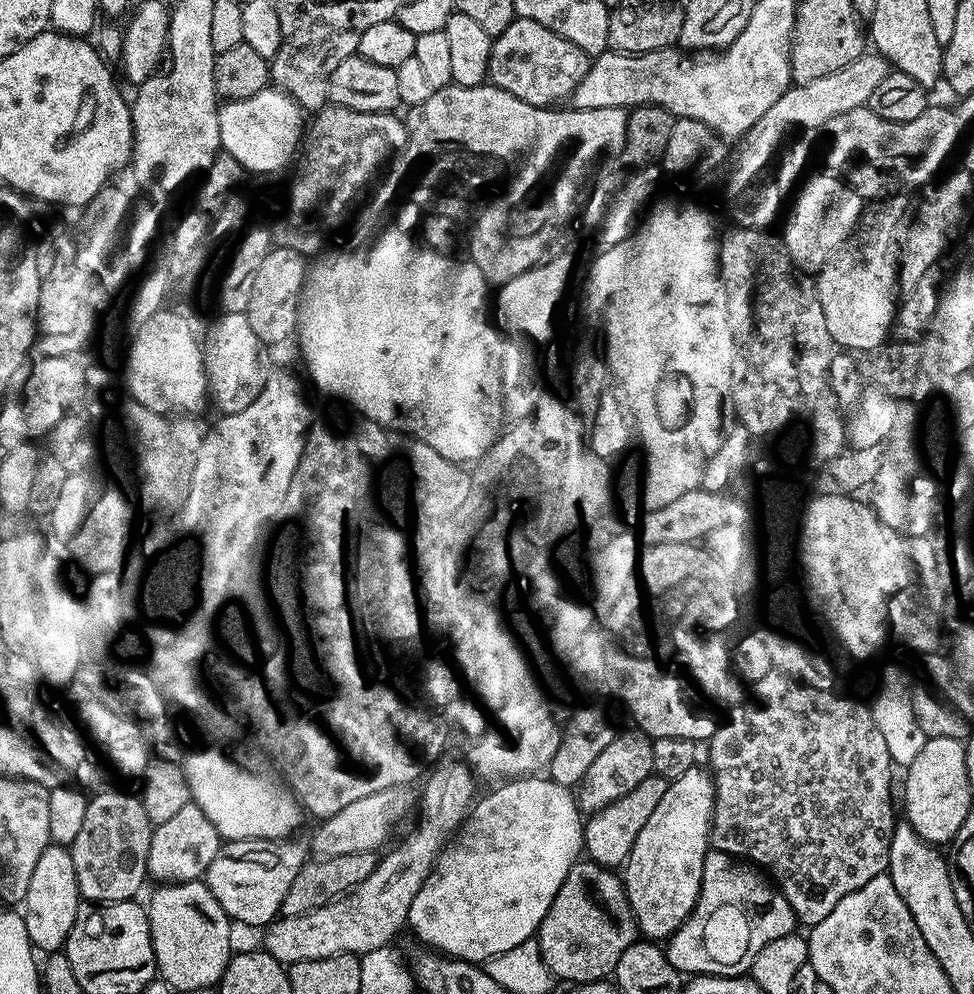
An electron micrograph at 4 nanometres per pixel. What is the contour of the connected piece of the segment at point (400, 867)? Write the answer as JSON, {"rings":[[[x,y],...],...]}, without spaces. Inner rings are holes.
{"rings":[[[446,760],[437,763],[431,769],[432,777],[431,772],[427,777],[428,785],[420,800],[421,824],[393,852],[386,853],[384,857],[381,855],[373,872],[352,891],[313,912],[273,920],[263,933],[263,951],[287,966],[342,954],[380,952],[388,948],[387,944],[399,934],[400,927],[405,927],[410,902],[414,902],[436,863],[436,857],[444,851],[474,803],[471,786],[474,777],[468,766]]]}

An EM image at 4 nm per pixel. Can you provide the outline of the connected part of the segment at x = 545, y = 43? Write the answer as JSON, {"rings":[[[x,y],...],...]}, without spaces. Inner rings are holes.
{"rings":[[[516,18],[491,41],[486,57],[486,80],[526,104],[546,108],[569,99],[589,63],[584,52],[561,36],[538,26],[538,22]]]}

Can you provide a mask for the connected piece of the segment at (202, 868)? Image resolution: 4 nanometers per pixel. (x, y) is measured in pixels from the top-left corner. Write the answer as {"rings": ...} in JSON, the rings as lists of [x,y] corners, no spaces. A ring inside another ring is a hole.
{"rings":[[[186,803],[182,810],[177,810],[167,822],[155,825],[148,837],[148,863],[146,872],[156,882],[181,884],[187,880],[199,880],[210,866],[212,859],[222,846],[222,838],[216,828],[209,823],[199,807]]]}

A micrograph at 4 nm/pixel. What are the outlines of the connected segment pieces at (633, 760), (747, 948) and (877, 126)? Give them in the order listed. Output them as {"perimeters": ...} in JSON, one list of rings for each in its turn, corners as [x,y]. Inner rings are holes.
{"perimeters":[[[[621,731],[615,736],[610,746],[606,746],[606,750],[602,750],[602,754],[594,758],[590,768],[582,774],[579,784],[575,785],[576,807],[581,813],[591,814],[610,806],[610,802],[618,802],[618,798],[630,794],[634,786],[653,775],[652,740],[639,731],[631,731]]],[[[712,850],[704,858],[700,897],[696,899],[687,920],[667,937],[666,955],[670,966],[689,977],[740,978],[751,969],[762,946],[770,946],[770,942],[778,938],[793,935],[797,928],[796,915],[784,895],[755,867],[727,856],[725,852]]],[[[935,106],[925,108],[918,118],[901,124],[886,122],[870,114],[867,107],[846,110],[846,114],[830,118],[827,132],[828,149],[824,152],[827,171],[839,174],[869,201],[878,199],[880,192],[888,192],[892,187],[931,185],[945,171],[943,168],[952,151],[958,148],[958,129],[953,113]]]]}

